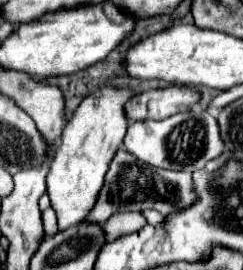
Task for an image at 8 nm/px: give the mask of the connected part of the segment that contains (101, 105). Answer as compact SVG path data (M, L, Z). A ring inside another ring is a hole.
M100 88L86 96L74 116L68 120L48 174L48 196L58 214L60 230L78 224L80 218L84 218L84 214L88 214L88 210L96 204L96 194L104 184L104 174L108 172L114 154L122 146L128 128L124 108L132 96L134 92L130 88Z

